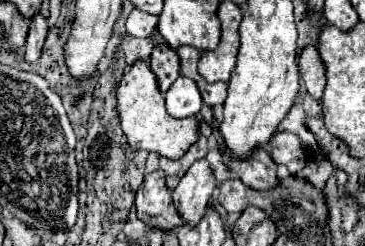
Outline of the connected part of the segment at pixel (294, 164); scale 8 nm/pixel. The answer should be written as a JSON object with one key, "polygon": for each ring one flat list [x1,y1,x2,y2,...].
{"polygon":[[278,131,270,139,270,157,274,163,288,167,288,171,294,175,304,169,308,161,308,149,302,145,298,135,290,131]]}

